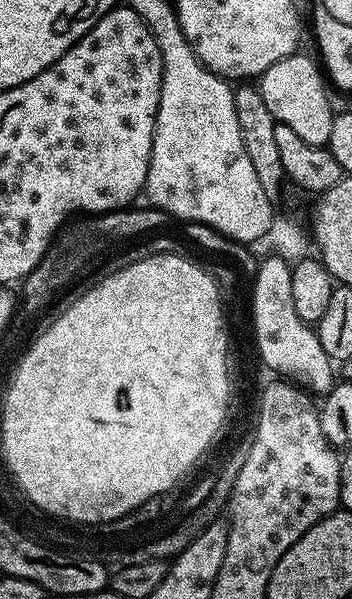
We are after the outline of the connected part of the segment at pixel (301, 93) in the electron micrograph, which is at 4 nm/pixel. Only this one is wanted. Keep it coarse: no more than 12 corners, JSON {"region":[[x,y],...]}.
{"region":[[302,51],[260,78],[268,111],[304,143],[326,145],[336,109]]}

